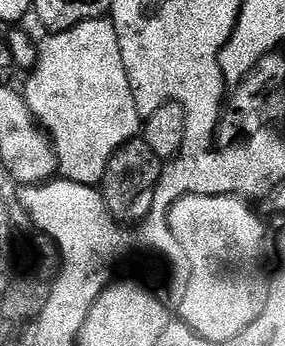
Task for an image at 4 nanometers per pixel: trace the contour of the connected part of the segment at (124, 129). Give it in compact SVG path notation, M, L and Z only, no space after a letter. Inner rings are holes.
M110 18L90 19L75 27L56 30L38 44L38 59L31 80L21 94L36 123L47 132L54 148L57 171L73 182L96 184L113 152L140 134L141 116L132 99L131 86L121 61L115 26Z

